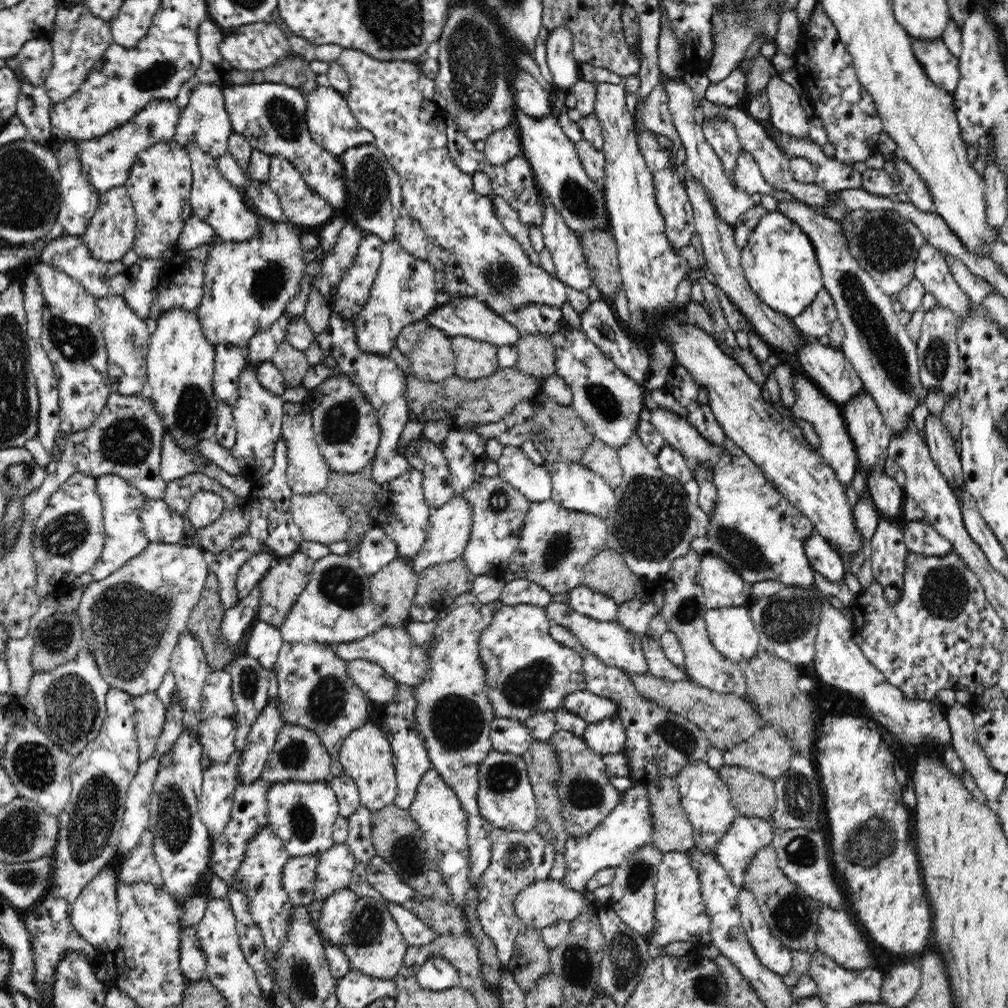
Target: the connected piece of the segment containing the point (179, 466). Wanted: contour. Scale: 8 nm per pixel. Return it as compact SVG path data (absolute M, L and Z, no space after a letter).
M165 428L161 446L160 472L167 483L190 473L201 472L208 463L224 469L229 475L243 474L231 451L218 441L205 439L192 449L182 449Z

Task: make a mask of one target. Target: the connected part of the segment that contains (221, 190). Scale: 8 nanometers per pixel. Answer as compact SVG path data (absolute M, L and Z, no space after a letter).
M195 142L182 144L188 157L192 172L192 184L190 184L190 210L192 215L202 218L206 224L212 226L214 232L223 241L248 240L258 232L258 221L255 211L249 208L245 195L241 188L236 187L228 179L222 176L216 162L216 158L206 154L198 148Z

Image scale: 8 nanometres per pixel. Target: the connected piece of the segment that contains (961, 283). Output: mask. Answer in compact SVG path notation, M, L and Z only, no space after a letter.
M939 249L938 251L942 253L944 262L948 266L948 269L950 269L954 280L956 280L960 289L967 294L972 302L979 304L984 296L996 293L996 289L988 281L972 273L959 258L950 256L947 252L941 252Z

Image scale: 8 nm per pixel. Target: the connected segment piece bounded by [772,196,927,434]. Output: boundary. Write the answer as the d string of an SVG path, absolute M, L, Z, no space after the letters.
M772 197L776 202L776 212L794 221L810 239L822 271L822 288L832 297L836 319L844 327L840 350L852 364L863 386L874 397L891 433L900 433L905 428L904 422L912 418L912 410L918 400L927 396L927 389L919 378L916 343L898 321L890 297L880 290L850 253L836 222L826 214L817 214L814 208L795 197Z

